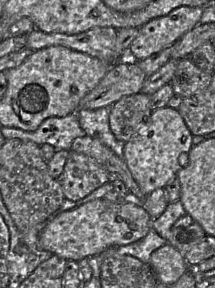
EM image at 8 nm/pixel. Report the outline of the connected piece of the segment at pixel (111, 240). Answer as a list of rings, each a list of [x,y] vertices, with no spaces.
[[[105,199],[87,202],[54,218],[41,232],[40,247],[53,255],[79,262],[98,256],[110,247],[119,247],[144,238],[152,226],[152,218],[141,202],[130,199],[113,203]]]

